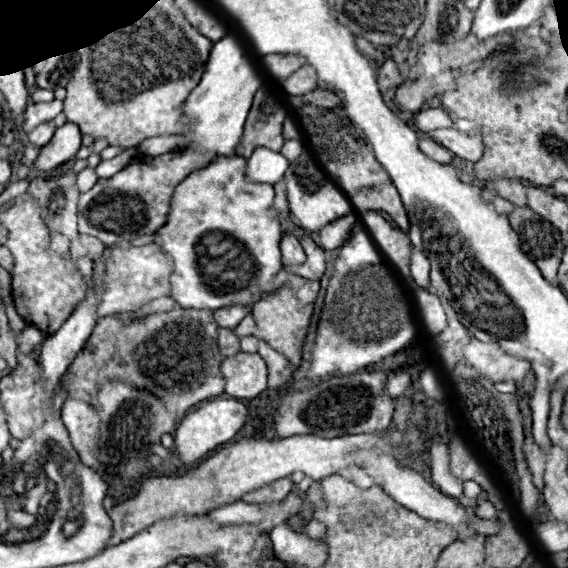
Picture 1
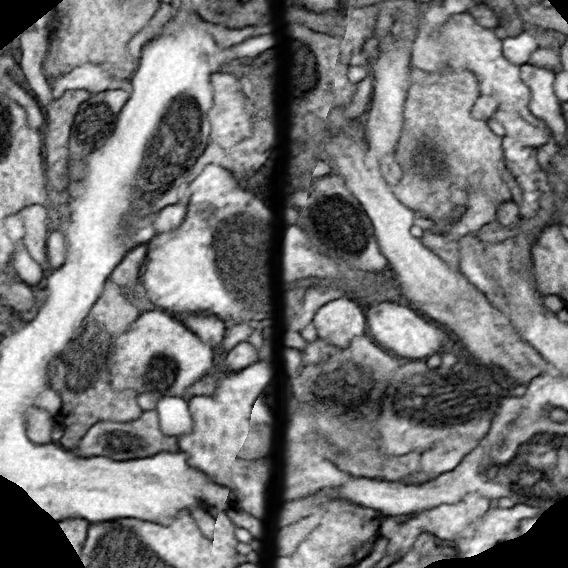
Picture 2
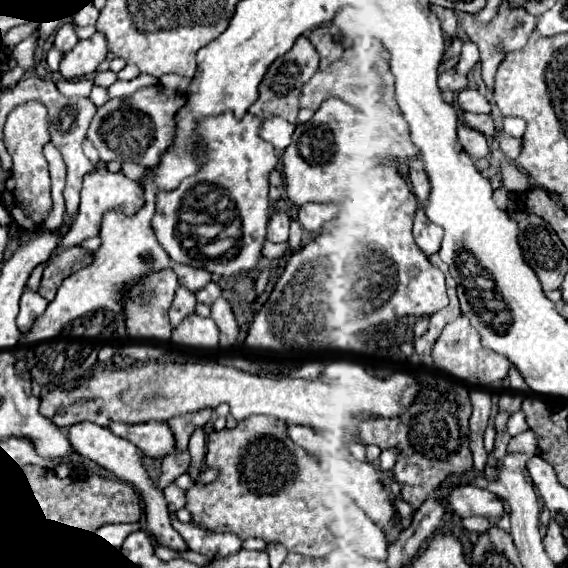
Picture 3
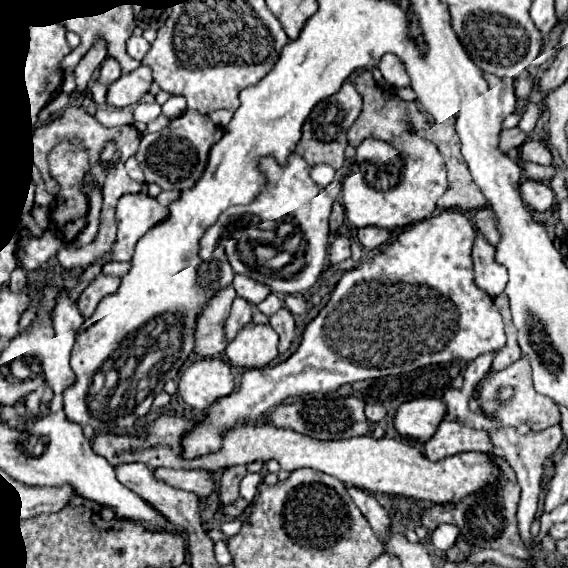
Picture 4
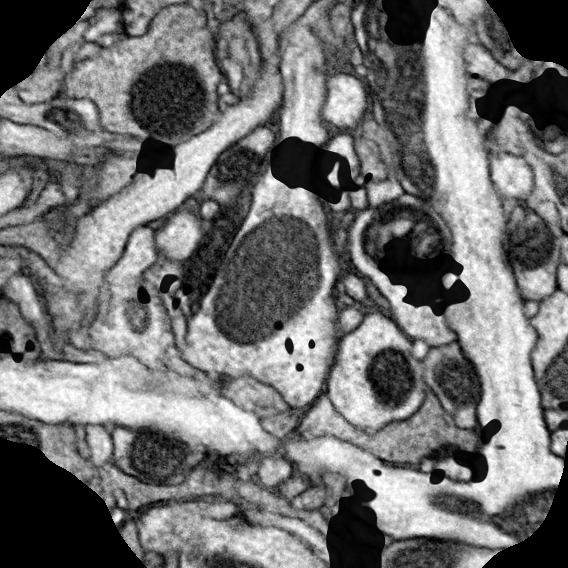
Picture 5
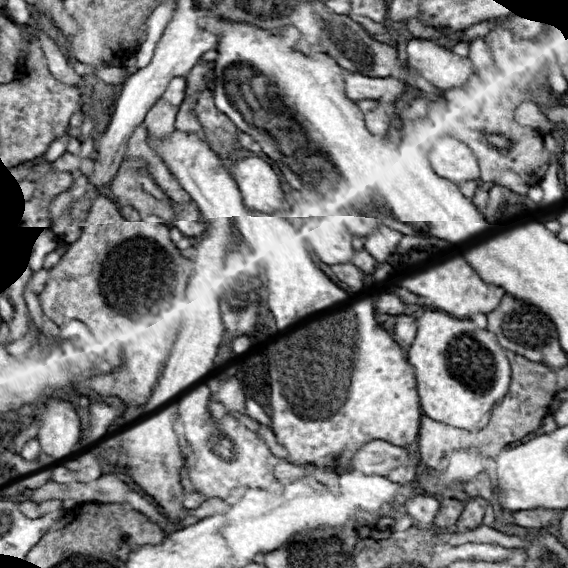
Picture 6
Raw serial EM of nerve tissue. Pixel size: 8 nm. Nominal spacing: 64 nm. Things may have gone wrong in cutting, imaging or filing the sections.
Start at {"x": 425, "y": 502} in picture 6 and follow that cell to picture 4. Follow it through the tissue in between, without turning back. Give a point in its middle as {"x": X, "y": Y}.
{"x": 539, "y": 197}

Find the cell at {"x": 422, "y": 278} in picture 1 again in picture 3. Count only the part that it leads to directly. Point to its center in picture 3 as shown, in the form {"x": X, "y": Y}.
{"x": 428, "y": 237}

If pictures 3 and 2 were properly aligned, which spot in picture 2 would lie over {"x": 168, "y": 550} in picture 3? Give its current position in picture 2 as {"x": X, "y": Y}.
{"x": 555, "y": 188}

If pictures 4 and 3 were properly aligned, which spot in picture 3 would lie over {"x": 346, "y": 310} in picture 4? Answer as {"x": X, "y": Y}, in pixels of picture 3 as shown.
{"x": 285, "y": 296}

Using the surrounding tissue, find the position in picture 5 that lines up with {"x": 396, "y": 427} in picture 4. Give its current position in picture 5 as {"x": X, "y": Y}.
{"x": 184, "y": 218}

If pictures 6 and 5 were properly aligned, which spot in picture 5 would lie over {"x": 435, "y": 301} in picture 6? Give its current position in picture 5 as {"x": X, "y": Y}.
{"x": 392, "y": 309}

